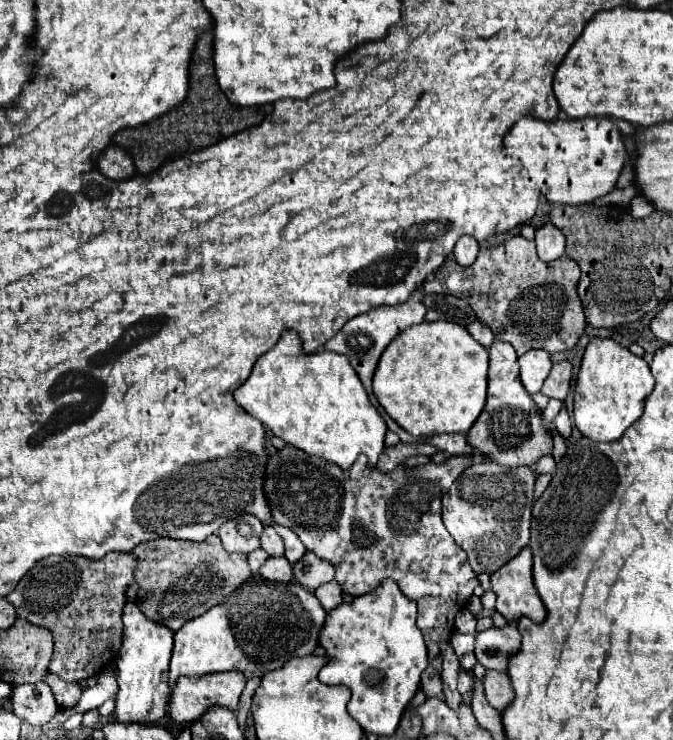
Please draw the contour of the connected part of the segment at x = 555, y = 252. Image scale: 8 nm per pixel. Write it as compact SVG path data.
M545 223L537 229L535 243L541 261L555 261L565 253L565 235L553 223Z

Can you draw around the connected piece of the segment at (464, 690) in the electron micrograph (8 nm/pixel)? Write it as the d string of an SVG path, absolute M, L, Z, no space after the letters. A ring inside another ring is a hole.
M461 671L459 673L459 693L463 697L471 697L473 695L473 685L475 685L475 675L471 671Z

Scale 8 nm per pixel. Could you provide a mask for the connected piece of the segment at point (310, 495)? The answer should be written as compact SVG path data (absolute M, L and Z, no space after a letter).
M287 445L269 455L265 477L265 491L279 525L293 529L305 543L307 551L329 561L335 567L335 581L349 597L361 597L377 589L385 579L393 579L399 589L417 603L417 627L429 645L449 641L455 633L455 617L467 605L473 589L477 587L477 573L471 569L465 551L453 541L451 533L441 521L441 497L449 485L471 465L471 457L449 457L445 463L427 463L421 467L397 467L391 473L369 469L365 457L359 457L351 469L337 469L337 465L301 453Z

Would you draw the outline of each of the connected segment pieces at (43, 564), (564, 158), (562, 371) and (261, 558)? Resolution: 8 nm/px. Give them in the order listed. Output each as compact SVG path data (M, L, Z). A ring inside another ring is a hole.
M107 553L93 561L79 555L51 555L35 563L35 567L19 581L7 599L15 605L17 615L29 623L41 625L53 633L55 649L49 663L49 671L57 673L63 681L83 681L99 675L109 663L117 661L123 641L123 607L127 603L127 587L135 581L135 569L139 559L133 553Z
M523 117L503 137L503 153L517 161L521 179L533 183L539 189L539 198L547 197L551 203L585 205L585 203L593 203L593 201L609 195L617 185L617 179L623 171L625 161L629 159L629 151L625 149L623 135L615 127L615 123L609 117L585 117L579 121L573 121L573 119L567 119L567 121L542 120L545 121L535 119L535 117Z
M559 361L553 365L545 385L543 385L543 393L547 397L557 397L557 399L565 399L569 389L571 389L571 375L573 375L573 365L569 361Z
M255 549L253 553L249 553L249 565L253 569L253 573L259 571L259 567L269 559L269 555L263 551L263 549Z

